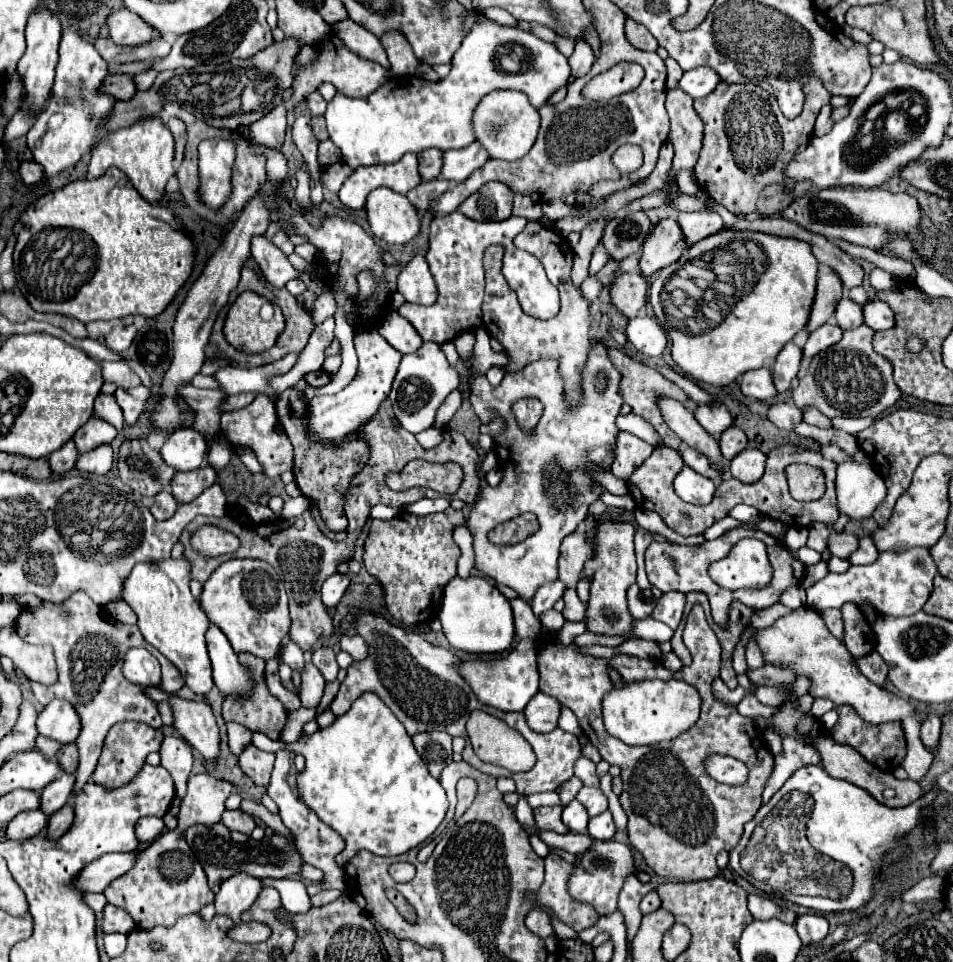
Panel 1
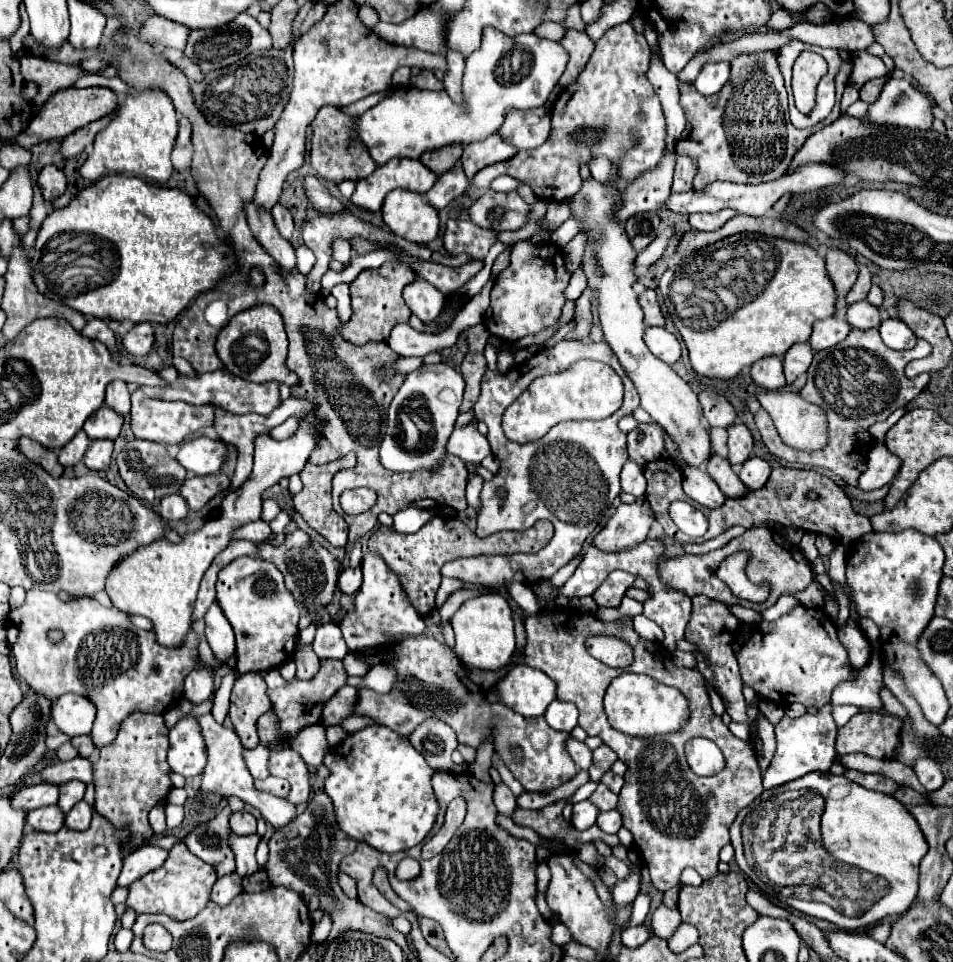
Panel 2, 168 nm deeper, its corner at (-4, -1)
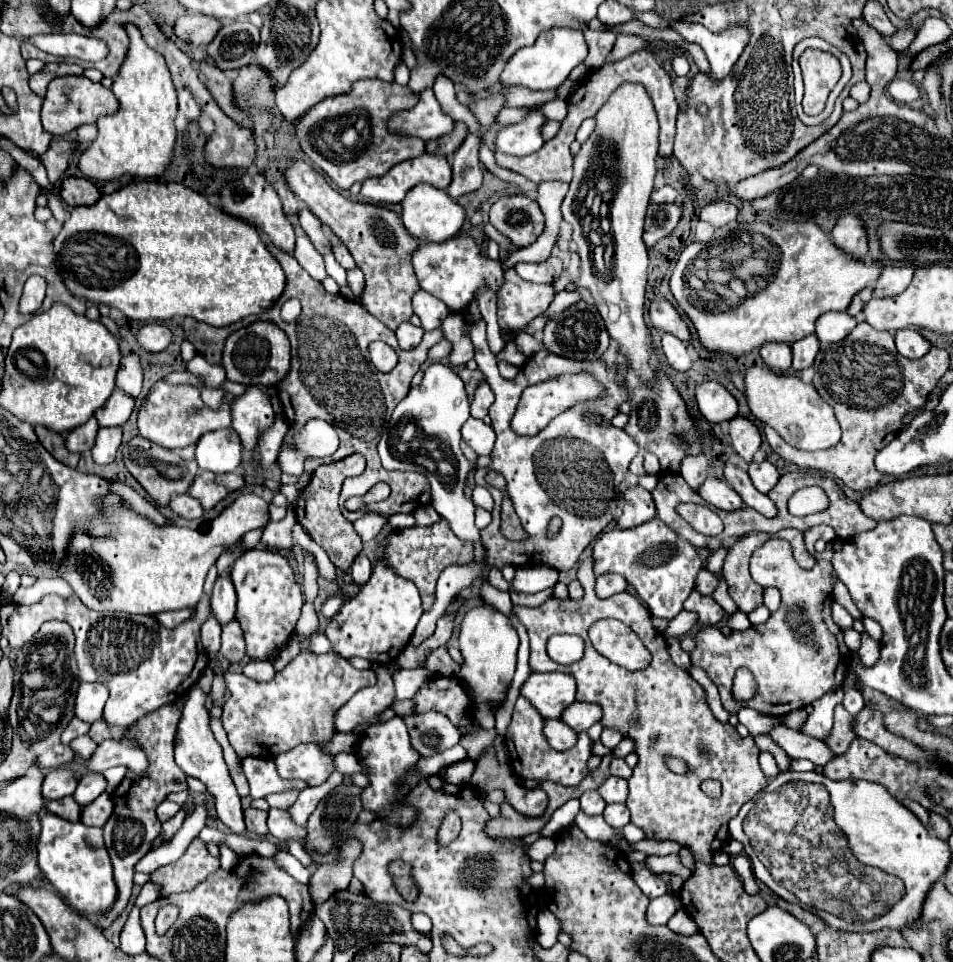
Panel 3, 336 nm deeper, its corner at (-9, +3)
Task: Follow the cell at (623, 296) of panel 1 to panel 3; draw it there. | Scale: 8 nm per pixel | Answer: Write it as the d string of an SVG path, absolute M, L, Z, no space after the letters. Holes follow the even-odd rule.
M665 299L651 301L649 317L651 317L651 323L653 323L655 329L671 333L681 341L689 341L691 339L687 323L681 319L681 315L675 311L675 307L669 301L665 301Z

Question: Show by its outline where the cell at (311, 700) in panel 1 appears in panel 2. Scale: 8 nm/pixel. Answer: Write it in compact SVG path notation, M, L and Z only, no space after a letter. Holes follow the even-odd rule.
M312 645L296 647L292 661L296 663L296 677L298 679L312 679L312 675L316 675L316 671L320 667L320 659L316 657Z

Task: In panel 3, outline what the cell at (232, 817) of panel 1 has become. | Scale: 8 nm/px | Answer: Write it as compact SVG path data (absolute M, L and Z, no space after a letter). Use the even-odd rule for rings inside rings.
M245 809L245 825L253 835L267 835L267 813L259 809Z

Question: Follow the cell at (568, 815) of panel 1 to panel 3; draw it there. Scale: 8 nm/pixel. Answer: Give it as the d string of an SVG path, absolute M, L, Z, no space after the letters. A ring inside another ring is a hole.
M587 791L581 795L581 809L587 813L587 815L601 815L603 809L605 809L605 801L603 797L597 793L597 791Z

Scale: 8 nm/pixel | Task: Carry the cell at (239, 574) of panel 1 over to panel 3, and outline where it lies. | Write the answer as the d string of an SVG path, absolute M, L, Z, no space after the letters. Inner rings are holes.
M249 549L241 555L231 569L231 581L237 591L237 615L247 643L247 655L253 661L269 661L273 651L285 647L295 631L295 623L301 615L303 593L293 577L287 559L281 553L263 549Z

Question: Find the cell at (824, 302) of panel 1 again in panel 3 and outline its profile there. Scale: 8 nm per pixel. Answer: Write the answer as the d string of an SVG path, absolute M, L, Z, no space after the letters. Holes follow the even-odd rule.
M843 215L837 225L831 231L835 247L839 247L843 253L851 255L853 259L865 259L869 253L867 249L867 235L863 229L863 223L857 215Z

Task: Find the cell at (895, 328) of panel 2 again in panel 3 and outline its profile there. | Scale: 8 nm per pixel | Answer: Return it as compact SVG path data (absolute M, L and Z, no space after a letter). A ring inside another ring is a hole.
M915 329L895 331L895 343L897 343L897 351L903 357L909 357L909 359L923 357L929 351L929 347L931 347L931 343Z

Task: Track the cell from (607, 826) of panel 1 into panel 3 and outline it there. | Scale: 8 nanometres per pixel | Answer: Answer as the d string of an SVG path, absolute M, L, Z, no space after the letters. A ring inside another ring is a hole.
M613 803L613 805L605 807L603 817L611 827L621 829L621 827L625 827L629 823L629 809L623 803Z

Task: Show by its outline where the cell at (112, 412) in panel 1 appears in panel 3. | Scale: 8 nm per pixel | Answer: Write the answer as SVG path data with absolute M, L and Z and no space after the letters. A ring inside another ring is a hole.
M135 353L121 359L121 367L117 371L117 387L125 391L131 397L137 397L141 393L143 383L143 367Z

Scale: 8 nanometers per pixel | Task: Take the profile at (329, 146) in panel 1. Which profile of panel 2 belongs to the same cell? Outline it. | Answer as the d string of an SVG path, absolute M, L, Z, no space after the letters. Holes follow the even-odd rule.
M326 105L318 111L316 119L312 121L312 149L310 149L310 163L326 181L340 185L342 181L360 181L374 173L378 167L372 157L368 155L366 145L356 135L356 119L346 115L338 107Z

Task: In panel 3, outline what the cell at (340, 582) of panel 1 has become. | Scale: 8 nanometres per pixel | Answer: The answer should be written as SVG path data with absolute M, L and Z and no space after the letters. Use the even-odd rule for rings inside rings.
M359 555L353 561L351 577L353 577L353 583L357 583L357 585L365 585L369 581L369 577L371 577L371 561L365 555Z

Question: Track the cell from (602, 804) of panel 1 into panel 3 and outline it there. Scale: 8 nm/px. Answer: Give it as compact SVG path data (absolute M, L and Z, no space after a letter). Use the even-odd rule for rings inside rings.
M609 777L597 791L605 799L605 803L625 803L625 799L627 799L627 781L617 779L617 777Z

